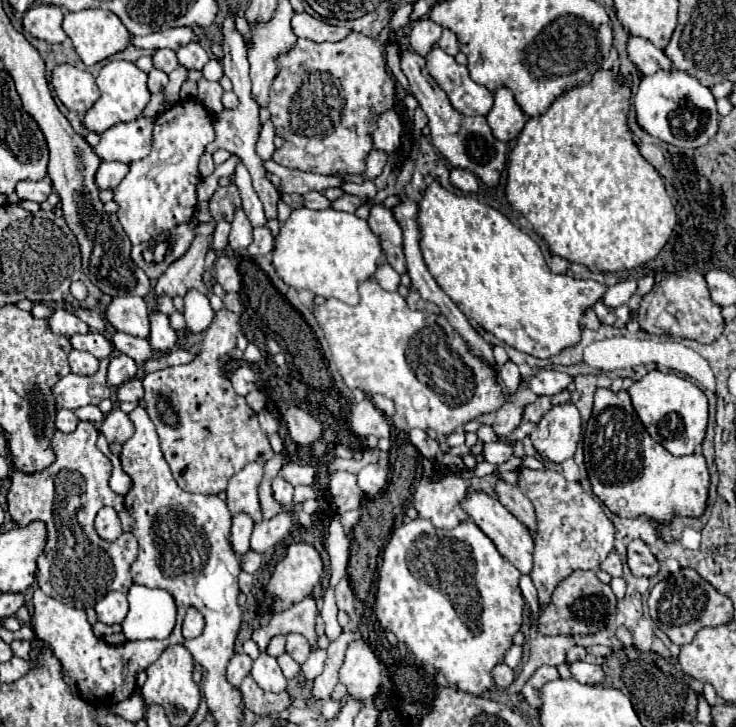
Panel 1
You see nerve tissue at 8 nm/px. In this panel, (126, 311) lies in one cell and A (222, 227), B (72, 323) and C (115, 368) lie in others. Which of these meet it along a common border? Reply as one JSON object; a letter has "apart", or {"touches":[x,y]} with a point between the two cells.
{"A":"apart","B":"apart","C":"apart"}

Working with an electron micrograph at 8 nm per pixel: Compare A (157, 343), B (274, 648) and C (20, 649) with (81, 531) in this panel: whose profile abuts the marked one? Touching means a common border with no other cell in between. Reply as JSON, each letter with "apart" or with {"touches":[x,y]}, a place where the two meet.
{"A":"apart","B":"apart","C":"apart"}

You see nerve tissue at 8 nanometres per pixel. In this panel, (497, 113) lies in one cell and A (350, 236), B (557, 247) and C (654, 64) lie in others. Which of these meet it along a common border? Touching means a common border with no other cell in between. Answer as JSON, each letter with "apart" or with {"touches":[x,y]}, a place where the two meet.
{"A":"apart","B":{"touches":[520,131]},"C":"apart"}

